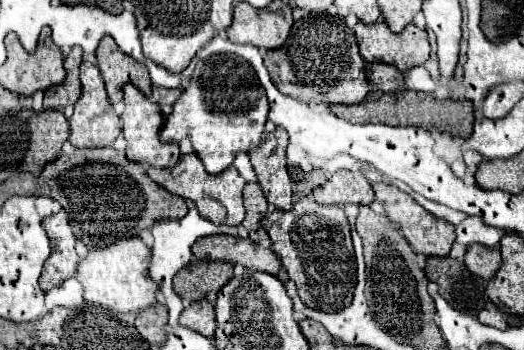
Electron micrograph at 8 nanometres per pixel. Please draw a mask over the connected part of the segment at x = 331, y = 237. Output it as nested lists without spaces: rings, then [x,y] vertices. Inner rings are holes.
[[[301,200],[293,210],[275,210],[263,218],[263,226],[273,240],[273,250],[279,254],[289,278],[297,284],[303,304],[319,310],[341,310],[351,304],[355,288],[355,254],[349,234],[349,220],[339,206],[315,206],[311,200]]]

